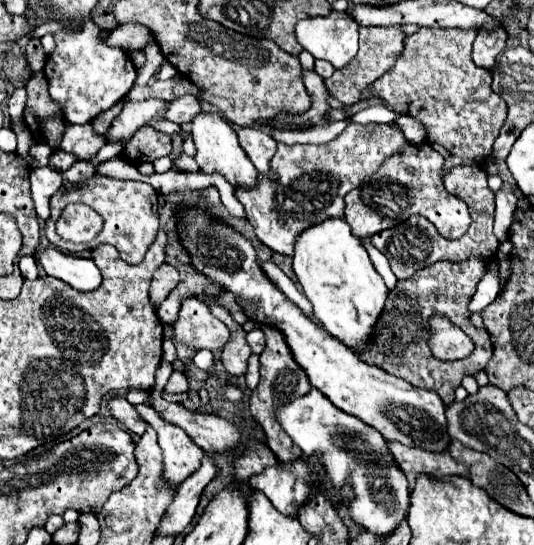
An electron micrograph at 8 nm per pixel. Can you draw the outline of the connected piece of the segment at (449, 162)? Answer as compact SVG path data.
M420 27L414 35L406 37L404 53L396 59L396 65L360 95L360 101L378 97L394 113L412 115L422 123L426 129L424 143L444 157L442 177L458 165L484 165L506 121L508 107L492 91L490 71L474 65L470 57L474 37L476 29Z

